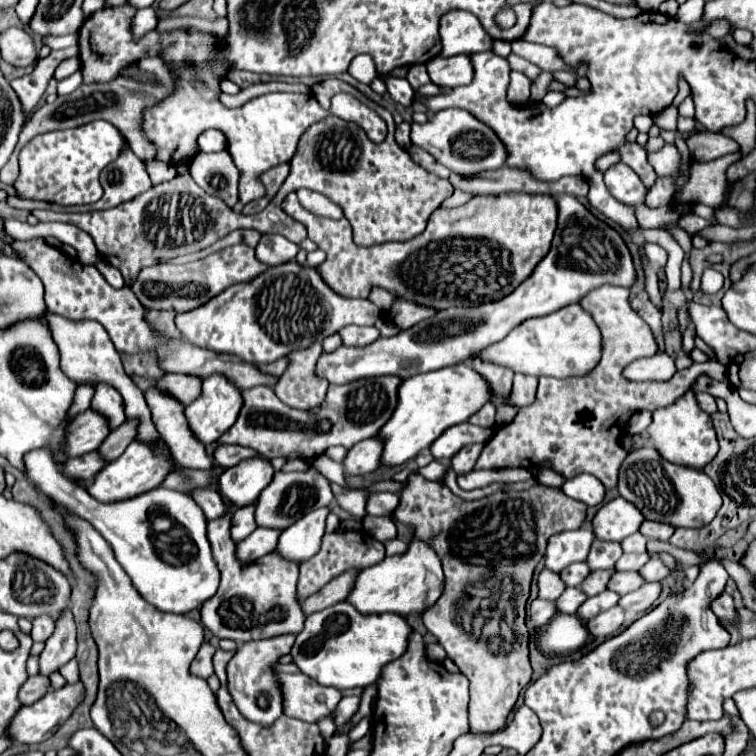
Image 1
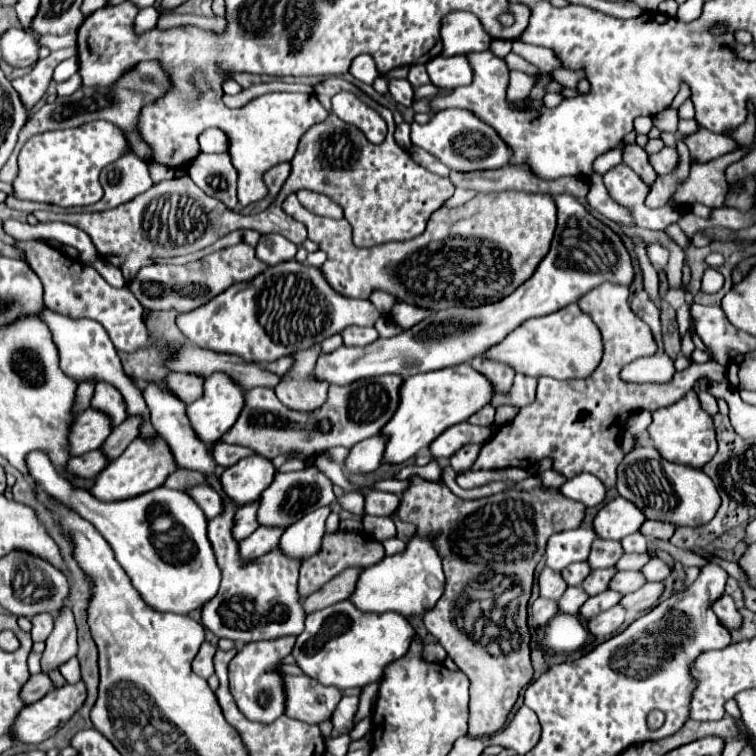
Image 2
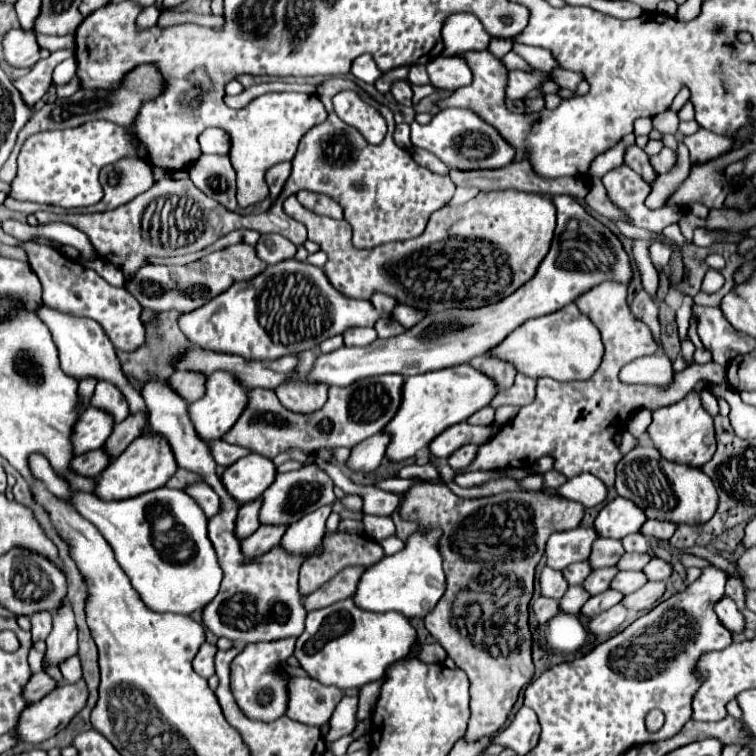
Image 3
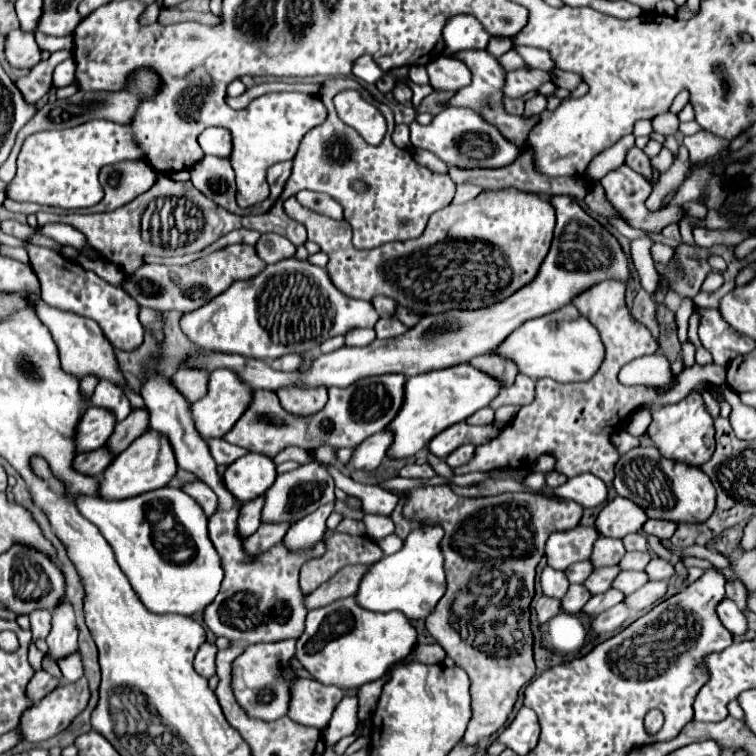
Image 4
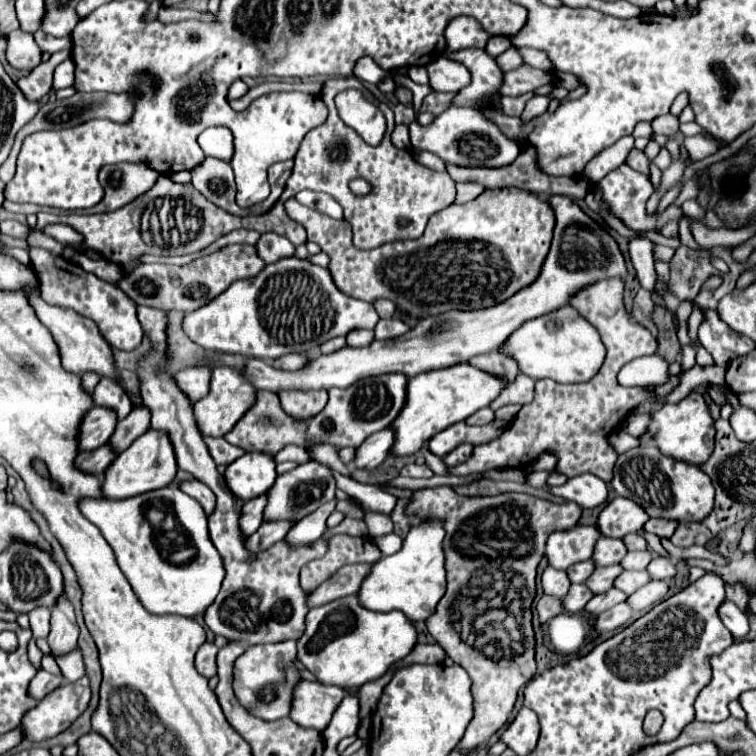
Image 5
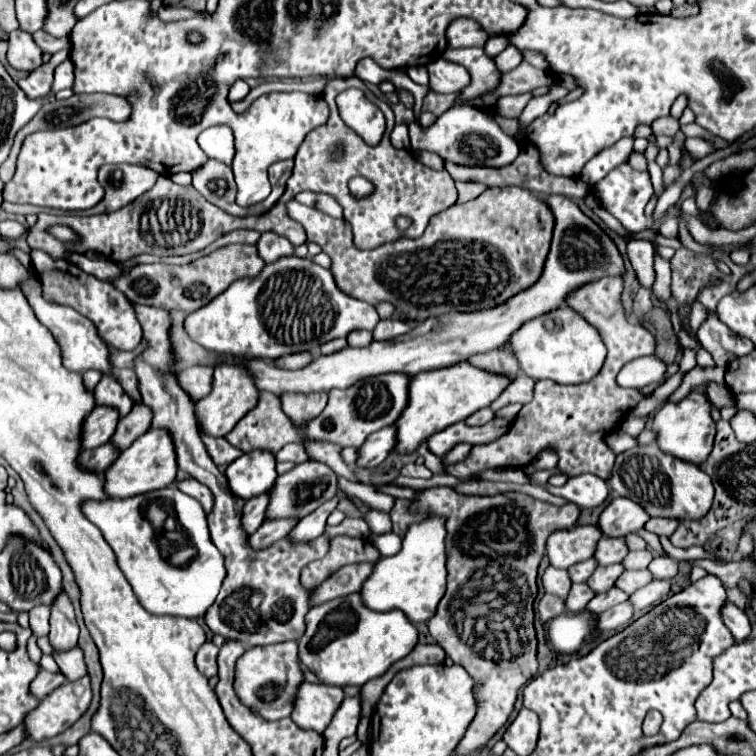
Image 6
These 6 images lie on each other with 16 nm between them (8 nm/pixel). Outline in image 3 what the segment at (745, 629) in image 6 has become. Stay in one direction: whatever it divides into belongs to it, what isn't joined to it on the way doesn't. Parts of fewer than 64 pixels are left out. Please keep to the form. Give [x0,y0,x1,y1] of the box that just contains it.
[716,596,746,634]

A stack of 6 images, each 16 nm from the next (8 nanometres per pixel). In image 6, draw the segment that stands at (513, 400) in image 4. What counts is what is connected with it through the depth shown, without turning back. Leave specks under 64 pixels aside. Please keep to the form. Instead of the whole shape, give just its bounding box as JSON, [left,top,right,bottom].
[504,372,534,406]

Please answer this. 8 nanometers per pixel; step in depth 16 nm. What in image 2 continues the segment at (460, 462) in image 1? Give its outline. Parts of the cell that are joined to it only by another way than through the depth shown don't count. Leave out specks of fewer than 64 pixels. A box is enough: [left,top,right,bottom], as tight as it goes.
[450,444,480,472]

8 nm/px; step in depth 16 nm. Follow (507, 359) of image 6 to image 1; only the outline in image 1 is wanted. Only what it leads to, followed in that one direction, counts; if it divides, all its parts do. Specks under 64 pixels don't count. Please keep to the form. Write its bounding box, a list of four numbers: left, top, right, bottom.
[470,358,514,396]

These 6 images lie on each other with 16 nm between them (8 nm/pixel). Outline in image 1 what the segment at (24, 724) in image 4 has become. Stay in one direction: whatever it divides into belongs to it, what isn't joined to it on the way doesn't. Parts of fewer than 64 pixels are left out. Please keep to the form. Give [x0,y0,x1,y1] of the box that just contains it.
[8,684,84,744]

